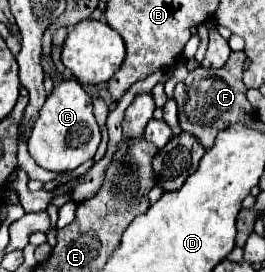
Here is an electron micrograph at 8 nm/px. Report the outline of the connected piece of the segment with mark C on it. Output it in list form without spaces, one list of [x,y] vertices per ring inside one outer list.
[[[76,80],[60,82],[52,94],[48,96],[46,104],[40,110],[40,118],[34,124],[34,130],[28,140],[28,150],[36,164],[46,170],[66,172],[74,170],[86,160],[90,160],[100,144],[100,128],[92,114],[92,98]]]

